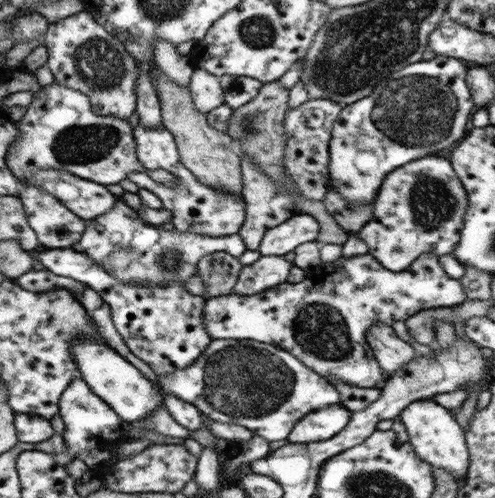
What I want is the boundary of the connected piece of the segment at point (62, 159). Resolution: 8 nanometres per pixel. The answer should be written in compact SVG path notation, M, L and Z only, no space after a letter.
M56 80L33 92L33 99L17 124L18 139L11 144L6 162L21 179L40 169L54 169L108 186L118 184L133 172L144 171L137 159L137 138L127 119L98 115L85 93Z

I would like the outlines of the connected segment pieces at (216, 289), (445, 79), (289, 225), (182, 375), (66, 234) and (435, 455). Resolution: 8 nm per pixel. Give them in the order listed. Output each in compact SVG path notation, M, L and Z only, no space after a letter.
M217 250L201 258L197 267L205 288L204 297L209 300L233 292L233 286L237 283L243 265L239 257Z
M436 55L433 59L418 61L405 66L398 72L390 73L386 78L379 81L379 83L374 87L374 90L370 93L370 96L365 96L352 104L342 106L340 114L333 124L329 144L329 161L327 164L327 176L329 176L331 185L335 188L335 190L337 190L343 198L347 198L347 200L353 202L353 204L366 203L366 201L370 201L375 198L375 194L379 192L379 188L381 187L385 176L389 172L392 172L395 168L402 166L408 161L428 156L430 153L437 154L440 150L448 148L450 144L462 141L464 136L466 136L464 126L467 121L468 109L470 106L467 82L465 81L466 75L468 74L468 66L468 64L456 58Z
M292 216L266 231L259 247L262 255L283 256L304 245L312 245L319 233L319 222L312 216Z
M213 340L200 359L188 369L176 369L166 375L156 375L164 394L172 394L201 410L207 420L240 424L254 434L274 442L288 438L293 426L306 415L330 405L341 405L341 395L329 380L304 365L290 352L256 340Z
M27 186L18 197L26 209L29 225L42 244L40 248L74 248L81 240L87 221L56 196L37 186Z
M415 401L408 405L398 418L401 420L399 426L403 427L403 432L409 436L409 443L424 462L433 469L448 470L456 480L466 480L470 461L465 432L449 410L435 401Z

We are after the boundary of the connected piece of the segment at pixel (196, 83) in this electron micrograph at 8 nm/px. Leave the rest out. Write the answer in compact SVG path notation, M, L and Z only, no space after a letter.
M193 69L188 89L194 104L203 113L209 114L211 110L225 102L225 91L221 87L219 77L206 72L206 69Z

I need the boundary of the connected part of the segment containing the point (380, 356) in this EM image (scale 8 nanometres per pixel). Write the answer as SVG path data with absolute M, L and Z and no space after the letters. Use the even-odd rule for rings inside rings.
M377 322L366 333L366 343L374 351L374 357L383 372L394 376L410 360L417 357L414 345L401 340L390 325Z

